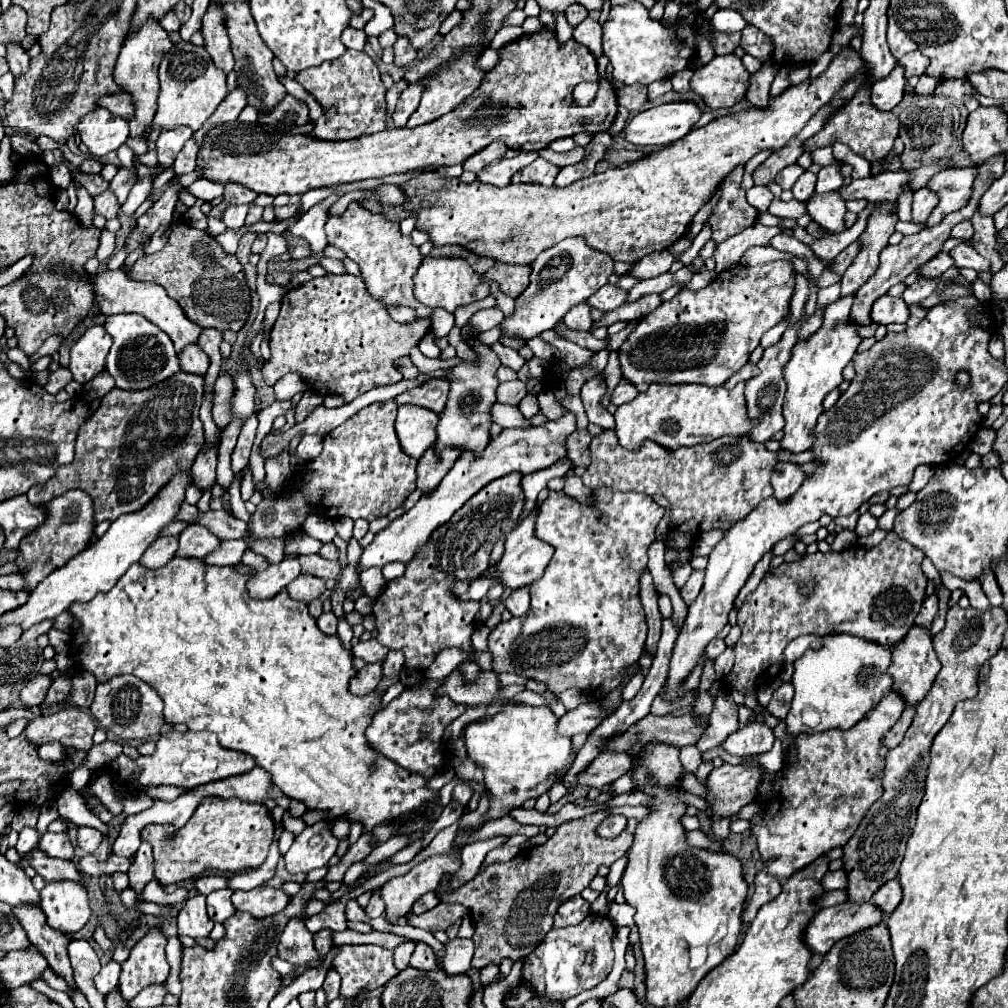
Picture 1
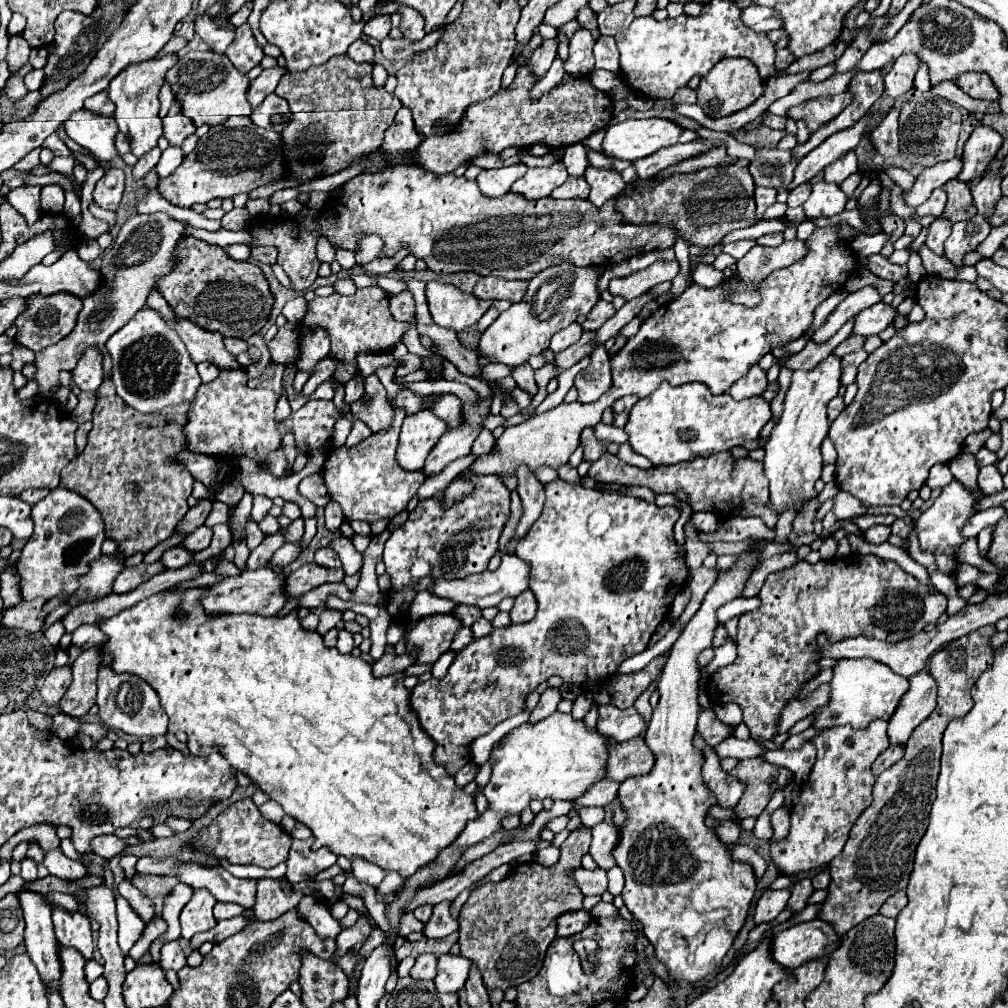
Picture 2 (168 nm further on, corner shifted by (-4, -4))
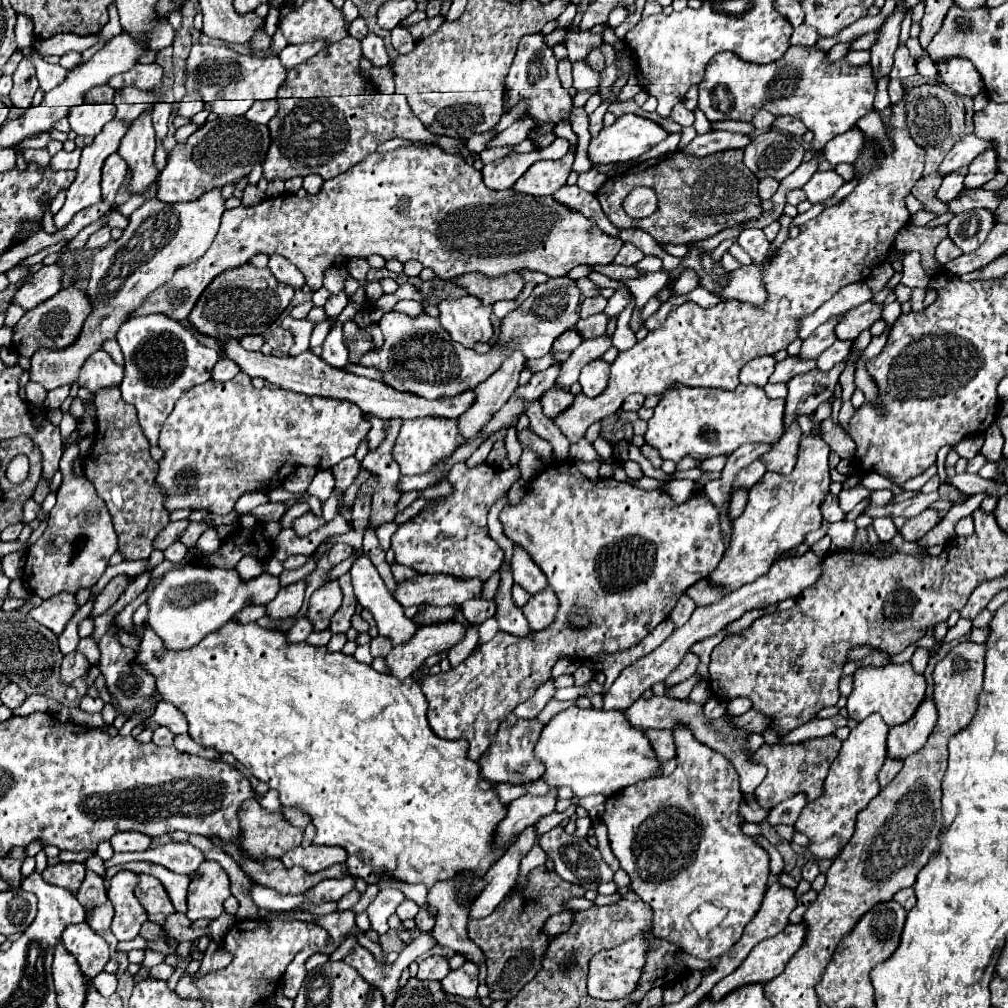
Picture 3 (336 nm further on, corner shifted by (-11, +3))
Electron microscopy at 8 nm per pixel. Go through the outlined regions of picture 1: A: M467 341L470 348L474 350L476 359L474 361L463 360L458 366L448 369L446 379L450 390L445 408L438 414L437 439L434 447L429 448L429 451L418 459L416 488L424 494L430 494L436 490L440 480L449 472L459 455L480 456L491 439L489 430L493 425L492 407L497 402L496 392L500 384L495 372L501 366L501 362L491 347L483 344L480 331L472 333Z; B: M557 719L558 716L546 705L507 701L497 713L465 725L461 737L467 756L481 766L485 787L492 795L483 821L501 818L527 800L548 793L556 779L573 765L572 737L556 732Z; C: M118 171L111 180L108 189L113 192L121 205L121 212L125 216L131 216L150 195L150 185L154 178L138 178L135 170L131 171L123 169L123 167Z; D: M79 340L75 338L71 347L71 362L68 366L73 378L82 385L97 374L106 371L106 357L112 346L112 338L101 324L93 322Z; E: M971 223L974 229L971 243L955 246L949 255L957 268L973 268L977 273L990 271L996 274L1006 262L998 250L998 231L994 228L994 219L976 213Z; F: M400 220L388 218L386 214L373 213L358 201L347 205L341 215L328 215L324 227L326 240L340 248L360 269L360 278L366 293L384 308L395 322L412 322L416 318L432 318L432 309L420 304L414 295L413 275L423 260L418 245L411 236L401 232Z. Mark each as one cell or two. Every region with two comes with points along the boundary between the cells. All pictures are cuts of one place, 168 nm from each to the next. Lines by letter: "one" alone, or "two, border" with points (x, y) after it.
A: two, border (434, 447), (433, 450), (437, 454), (451, 447), (454, 447), (460, 454)
B: one
C: two, border (138, 178), (128, 191), (128, 195), (122, 205)
D: one
E: two, border (970, 244), (989, 262), (990, 270)
F: two, border (386, 308), (390, 305), (410, 306), (415, 311), (416, 317)

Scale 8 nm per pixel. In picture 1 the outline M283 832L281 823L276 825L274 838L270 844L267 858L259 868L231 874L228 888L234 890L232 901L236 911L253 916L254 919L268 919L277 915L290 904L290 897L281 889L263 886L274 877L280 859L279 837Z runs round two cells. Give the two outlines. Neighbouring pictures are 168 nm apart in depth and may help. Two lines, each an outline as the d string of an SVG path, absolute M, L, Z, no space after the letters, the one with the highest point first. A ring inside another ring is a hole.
M279 823L276 825L274 838L272 844L270 844L264 864L261 864L261 866L256 869L248 869L248 871L244 873L238 872L236 874L231 874L228 888L231 888L234 891L249 891L252 888L262 886L263 883L274 877L276 866L278 865L277 862L280 859L279 837L282 834L281 832L283 832L283 826Z
M263 885L249 891L235 890L232 896L236 911L244 912L254 919L268 919L269 916L277 915L290 904L290 899L281 889Z

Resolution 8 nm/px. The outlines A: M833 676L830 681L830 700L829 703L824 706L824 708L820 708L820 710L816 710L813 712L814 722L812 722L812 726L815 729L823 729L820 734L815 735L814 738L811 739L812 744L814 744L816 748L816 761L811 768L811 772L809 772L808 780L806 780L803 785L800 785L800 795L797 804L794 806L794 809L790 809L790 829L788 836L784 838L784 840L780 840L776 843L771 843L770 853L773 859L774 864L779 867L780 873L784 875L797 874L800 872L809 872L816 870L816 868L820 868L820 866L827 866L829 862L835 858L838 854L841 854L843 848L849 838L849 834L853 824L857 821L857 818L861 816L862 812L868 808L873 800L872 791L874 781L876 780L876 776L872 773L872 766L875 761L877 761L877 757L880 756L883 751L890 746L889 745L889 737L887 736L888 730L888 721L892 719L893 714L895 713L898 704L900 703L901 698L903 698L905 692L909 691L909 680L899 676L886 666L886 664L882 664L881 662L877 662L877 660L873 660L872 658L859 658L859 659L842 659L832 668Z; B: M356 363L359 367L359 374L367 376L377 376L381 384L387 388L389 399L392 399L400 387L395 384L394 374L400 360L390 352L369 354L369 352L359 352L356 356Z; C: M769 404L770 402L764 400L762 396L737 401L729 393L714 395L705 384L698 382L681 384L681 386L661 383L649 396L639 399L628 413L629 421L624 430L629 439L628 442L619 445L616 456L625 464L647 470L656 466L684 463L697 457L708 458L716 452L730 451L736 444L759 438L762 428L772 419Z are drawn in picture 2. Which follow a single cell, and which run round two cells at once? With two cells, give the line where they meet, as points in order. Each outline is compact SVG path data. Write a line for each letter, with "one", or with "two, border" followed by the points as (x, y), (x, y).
A: two, border (887, 721), (876, 718), (863, 728), (854, 728), (850, 724), (844, 724), (823, 729)
B: two, border (399, 362), (380, 365), (373, 371), (374, 374)
C: two, border (628, 442), (635, 451), (644, 455), (654, 466)

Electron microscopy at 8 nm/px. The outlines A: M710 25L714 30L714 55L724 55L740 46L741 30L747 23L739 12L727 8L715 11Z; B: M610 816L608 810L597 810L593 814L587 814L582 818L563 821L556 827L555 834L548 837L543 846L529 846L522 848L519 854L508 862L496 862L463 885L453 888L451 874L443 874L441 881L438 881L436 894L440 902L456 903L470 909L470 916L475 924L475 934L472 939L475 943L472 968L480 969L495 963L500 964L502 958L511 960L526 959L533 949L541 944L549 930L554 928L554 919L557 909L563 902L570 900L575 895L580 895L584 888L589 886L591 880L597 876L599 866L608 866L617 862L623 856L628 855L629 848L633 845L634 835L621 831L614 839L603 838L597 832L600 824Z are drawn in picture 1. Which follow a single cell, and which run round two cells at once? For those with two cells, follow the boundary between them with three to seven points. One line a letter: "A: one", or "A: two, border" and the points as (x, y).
A: two, border (714, 31), (722, 33), (738, 31), (740, 33)
B: one

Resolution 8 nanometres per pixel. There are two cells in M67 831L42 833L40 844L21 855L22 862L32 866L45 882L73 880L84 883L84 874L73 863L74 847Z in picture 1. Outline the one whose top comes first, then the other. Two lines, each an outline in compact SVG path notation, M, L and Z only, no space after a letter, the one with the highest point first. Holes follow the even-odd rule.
M46 831L42 833L38 847L47 852L49 856L73 862L74 847L69 840L67 831L59 833Z
M32 848L30 852L21 855L22 862L27 862L32 866L39 876L44 878L45 882L54 882L57 880L73 880L78 883L84 883L84 874L77 871L77 867L72 861L57 859L49 856L41 848Z

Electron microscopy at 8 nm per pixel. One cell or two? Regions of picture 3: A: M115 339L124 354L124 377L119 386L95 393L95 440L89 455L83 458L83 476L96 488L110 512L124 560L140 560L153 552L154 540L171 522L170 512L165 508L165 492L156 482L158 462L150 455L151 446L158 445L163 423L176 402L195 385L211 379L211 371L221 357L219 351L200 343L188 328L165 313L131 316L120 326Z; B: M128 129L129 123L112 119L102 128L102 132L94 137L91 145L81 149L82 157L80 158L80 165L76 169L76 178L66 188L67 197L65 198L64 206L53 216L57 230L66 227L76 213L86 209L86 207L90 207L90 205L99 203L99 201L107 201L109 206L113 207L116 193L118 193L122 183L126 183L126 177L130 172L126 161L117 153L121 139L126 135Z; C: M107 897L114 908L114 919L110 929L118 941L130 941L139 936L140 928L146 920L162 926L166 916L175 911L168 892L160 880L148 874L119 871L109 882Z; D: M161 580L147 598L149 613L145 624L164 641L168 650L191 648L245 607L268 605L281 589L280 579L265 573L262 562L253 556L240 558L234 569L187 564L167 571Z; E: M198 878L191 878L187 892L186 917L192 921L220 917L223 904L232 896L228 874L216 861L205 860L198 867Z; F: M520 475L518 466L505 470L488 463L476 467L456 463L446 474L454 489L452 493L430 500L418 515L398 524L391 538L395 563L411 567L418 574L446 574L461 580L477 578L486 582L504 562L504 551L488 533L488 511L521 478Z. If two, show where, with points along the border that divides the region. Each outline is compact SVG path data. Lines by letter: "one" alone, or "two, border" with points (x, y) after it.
A: two, border (119, 386), (121, 396), (135, 409), (139, 427), (150, 446)
B: two, border (116, 152), (109, 155), (101, 166), (100, 191), (103, 199)
C: two, border (140, 874), (139, 880), (133, 888), (133, 895), (145, 911), (147, 919)
D: two, border (235, 567), (237, 574), (243, 580), (263, 572)
E: one
F: one

